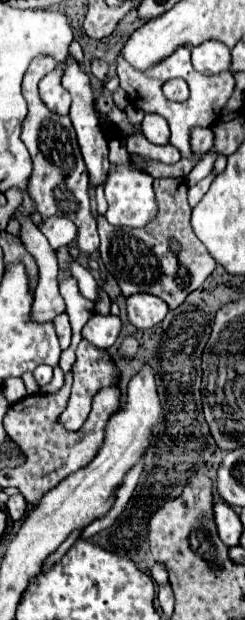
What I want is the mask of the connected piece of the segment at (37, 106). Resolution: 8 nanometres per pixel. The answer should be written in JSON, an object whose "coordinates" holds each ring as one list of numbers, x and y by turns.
{"coordinates":[[37,58,31,62,23,76,23,96,29,104,29,114,23,124,21,140,27,146,31,160,33,160,33,172,29,176,27,192,31,200,35,200,35,208,41,216,63,216,69,220,75,220,77,224,77,244,83,254,95,256,99,250,99,236,97,236,97,224,95,216,91,212,89,204,89,174,85,168,85,162,81,158,81,150,75,138,75,130,71,126,69,116,59,116,51,112,37,94,39,80,51,72,57,66,53,58]]}

